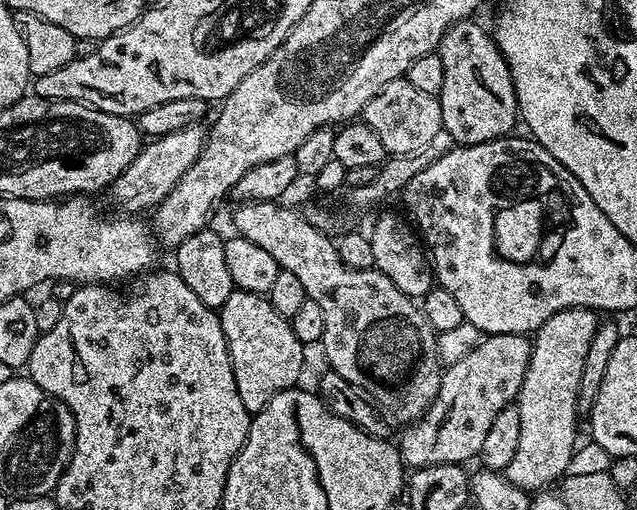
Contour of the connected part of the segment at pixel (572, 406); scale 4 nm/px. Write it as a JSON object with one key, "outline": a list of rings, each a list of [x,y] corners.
{"outline":[[[568,307],[555,313],[555,317],[548,319],[532,336],[533,351],[529,354],[521,392],[515,400],[519,409],[519,445],[515,448],[515,457],[511,457],[511,465],[503,472],[511,485],[527,493],[540,492],[550,486],[548,483],[556,484],[573,467],[579,381],[598,322],[598,312],[590,307]]]}

